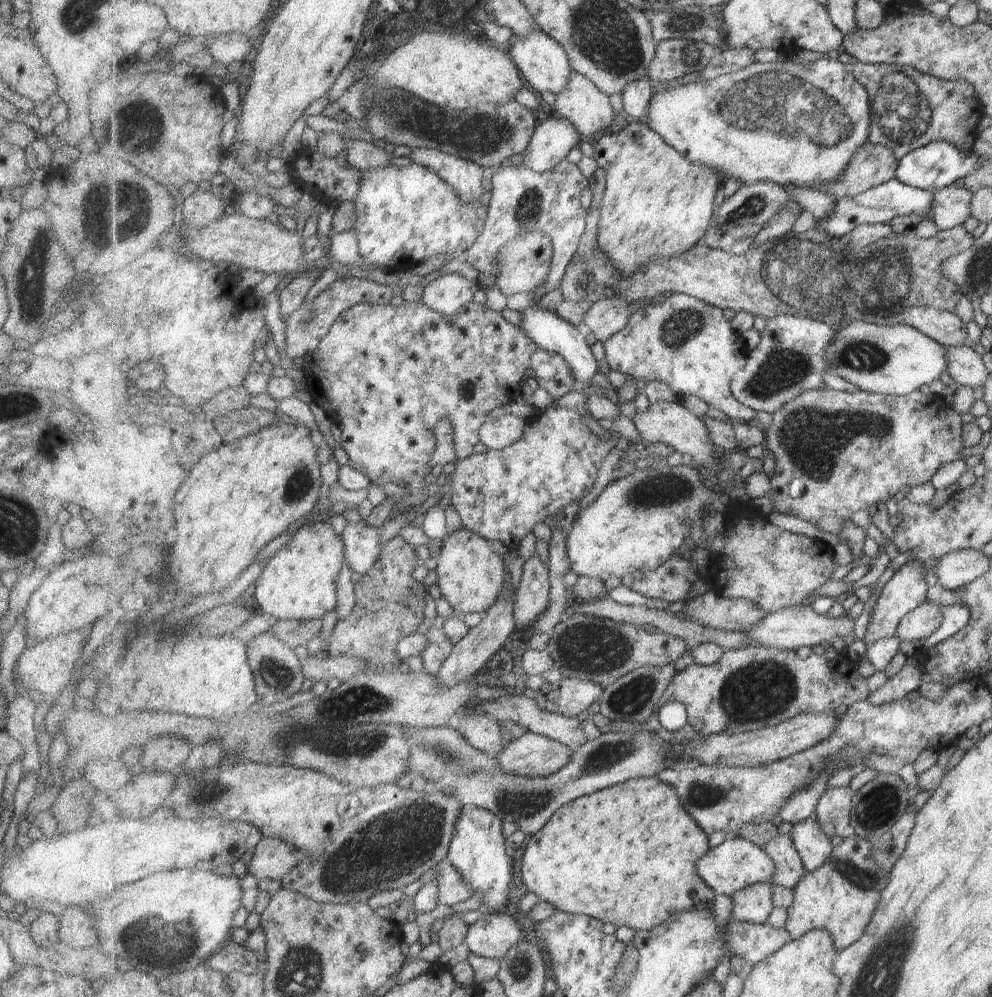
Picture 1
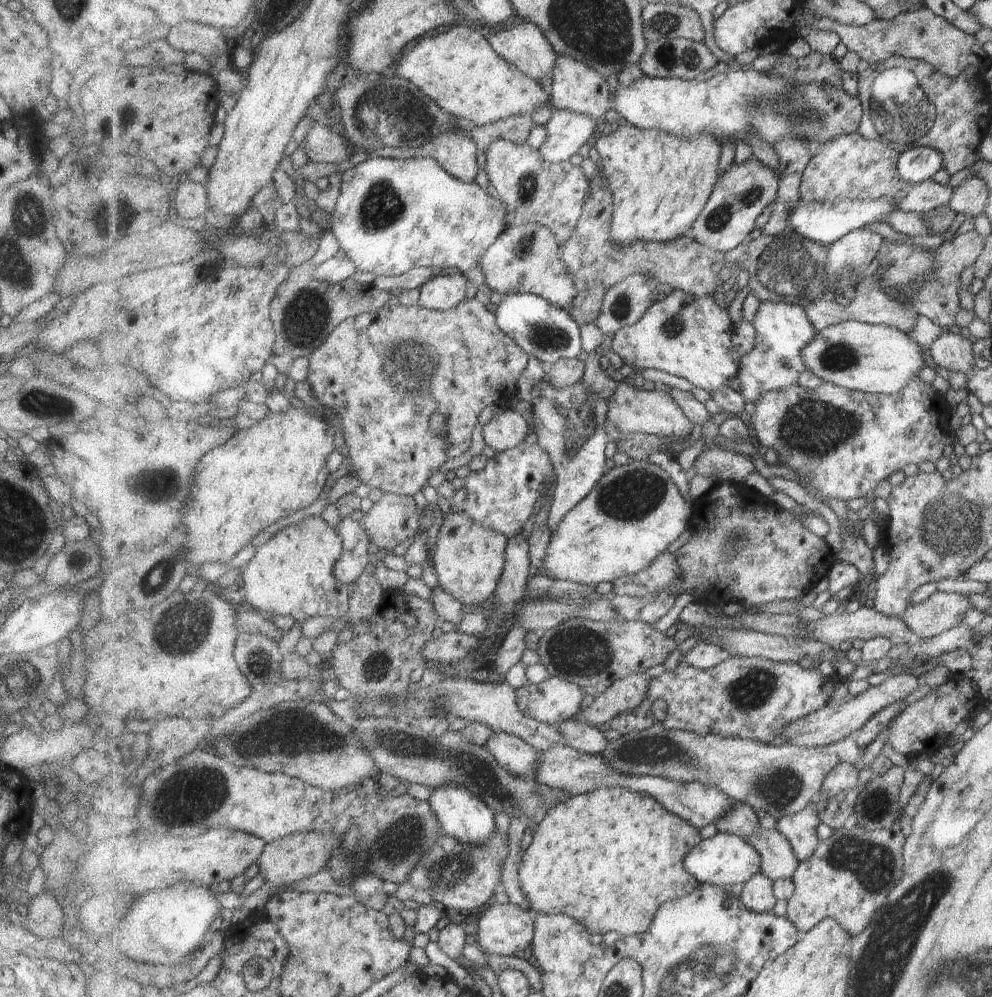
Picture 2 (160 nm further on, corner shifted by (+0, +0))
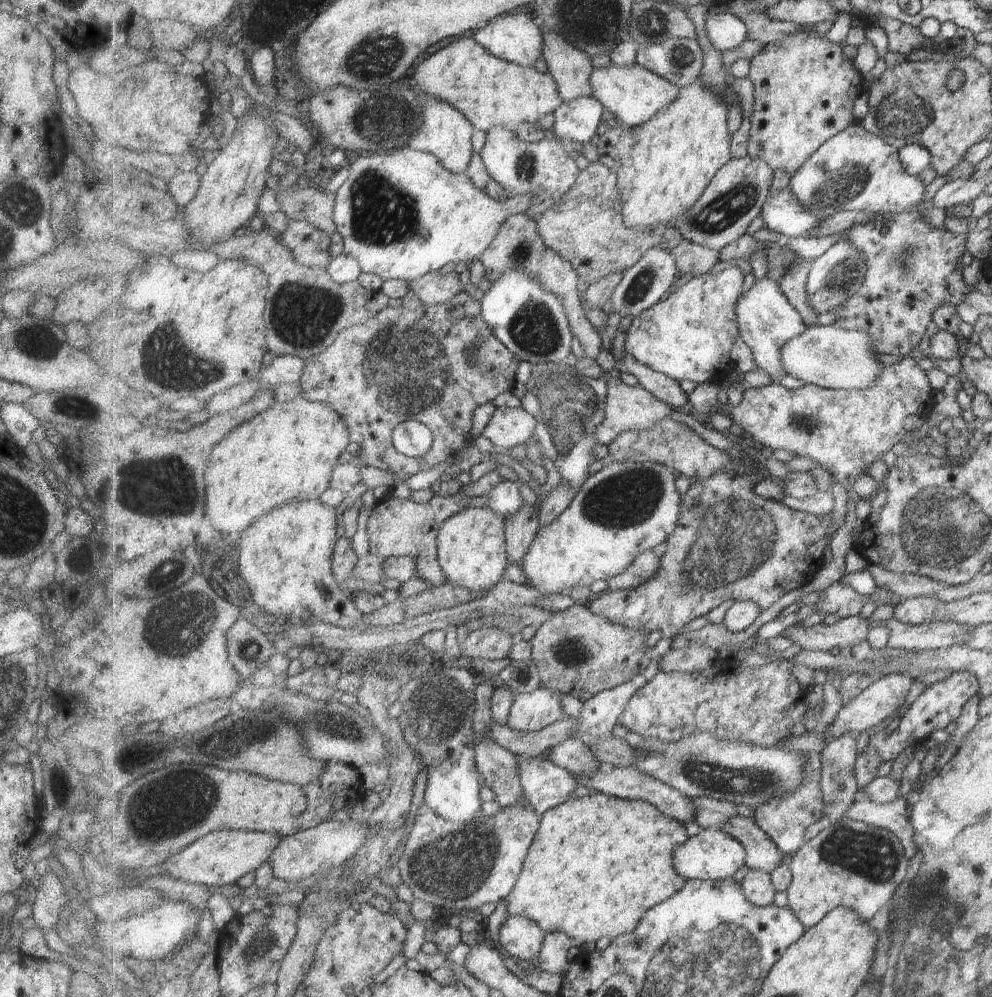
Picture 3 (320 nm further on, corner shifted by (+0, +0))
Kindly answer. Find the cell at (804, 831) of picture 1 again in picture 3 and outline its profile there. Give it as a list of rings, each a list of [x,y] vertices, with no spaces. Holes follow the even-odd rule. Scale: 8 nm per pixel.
[[[822,753],[806,754],[806,779],[802,780],[802,786],[794,791],[787,791],[786,795],[770,800],[770,803],[762,804],[754,810],[753,820],[775,841],[785,856],[793,856],[798,853],[803,843],[805,830],[815,824],[815,822],[824,822],[824,810],[826,807],[824,792],[822,791]]]

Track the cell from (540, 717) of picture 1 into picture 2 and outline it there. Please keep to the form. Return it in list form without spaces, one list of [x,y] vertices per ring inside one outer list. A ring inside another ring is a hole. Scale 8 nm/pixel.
[[[569,720],[558,724],[558,730],[563,733],[566,744],[582,753],[601,755],[610,743],[603,732],[596,726],[591,726],[583,720]]]

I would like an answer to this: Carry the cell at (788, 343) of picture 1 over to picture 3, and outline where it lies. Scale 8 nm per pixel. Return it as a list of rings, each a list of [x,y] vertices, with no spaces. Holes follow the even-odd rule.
[[[766,274],[762,279],[755,281],[755,284],[739,297],[737,316],[740,336],[752,350],[759,369],[767,372],[772,382],[787,374],[782,363],[782,348],[808,328],[802,313],[791,304],[782,291],[778,279]]]

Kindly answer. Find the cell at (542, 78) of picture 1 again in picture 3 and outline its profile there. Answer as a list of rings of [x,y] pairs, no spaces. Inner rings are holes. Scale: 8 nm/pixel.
[[[517,11],[515,14],[499,15],[472,34],[483,48],[495,56],[524,67],[533,66],[542,56],[544,47],[542,28],[538,19],[529,13]]]

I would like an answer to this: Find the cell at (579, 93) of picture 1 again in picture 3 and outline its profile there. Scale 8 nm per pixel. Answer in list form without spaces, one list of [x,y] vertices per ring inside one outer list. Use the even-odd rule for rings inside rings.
[[[541,28],[544,40],[542,56],[548,72],[557,81],[564,102],[591,96],[594,90],[590,78],[594,67],[590,56],[557,31]]]

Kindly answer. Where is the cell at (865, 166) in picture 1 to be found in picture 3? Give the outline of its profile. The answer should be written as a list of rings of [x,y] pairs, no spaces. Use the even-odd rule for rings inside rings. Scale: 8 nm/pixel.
[[[851,124],[825,142],[791,176],[789,188],[805,209],[822,217],[839,211],[884,215],[905,211],[919,203],[927,204],[923,200],[923,184],[905,171],[898,148],[869,132],[862,124]]]

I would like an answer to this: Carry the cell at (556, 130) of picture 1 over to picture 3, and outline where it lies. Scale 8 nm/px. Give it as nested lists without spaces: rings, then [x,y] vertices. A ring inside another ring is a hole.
[[[593,95],[564,102],[554,115],[555,138],[563,143],[571,140],[581,145],[597,136],[601,120],[606,119],[603,117],[603,104]]]

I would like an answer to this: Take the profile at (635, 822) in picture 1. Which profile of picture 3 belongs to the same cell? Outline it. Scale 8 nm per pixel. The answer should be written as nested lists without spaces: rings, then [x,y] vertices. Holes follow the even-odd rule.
[[[595,792],[593,795],[571,799],[562,805],[548,810],[542,814],[543,820],[530,851],[526,858],[526,864],[523,867],[522,874],[518,878],[514,891],[506,898],[506,910],[511,917],[527,917],[534,920],[547,933],[561,931],[567,933],[572,943],[582,944],[584,947],[591,946],[601,938],[608,938],[613,941],[622,934],[633,932],[647,911],[657,906],[660,902],[669,900],[674,894],[677,894],[686,886],[687,878],[681,876],[674,867],[674,850],[681,846],[690,837],[685,834],[683,822],[674,817],[667,816],[662,809],[642,800],[622,799],[605,793]]]

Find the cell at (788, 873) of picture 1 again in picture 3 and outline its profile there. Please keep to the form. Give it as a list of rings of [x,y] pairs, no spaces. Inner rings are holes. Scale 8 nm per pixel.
[[[735,815],[725,821],[720,828],[735,837],[746,848],[746,866],[771,874],[779,865],[788,861],[775,841],[753,820]]]

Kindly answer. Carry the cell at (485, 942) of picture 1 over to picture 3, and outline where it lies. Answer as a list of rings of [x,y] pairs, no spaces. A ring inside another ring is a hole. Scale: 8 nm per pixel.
[[[507,916],[500,928],[497,945],[514,960],[532,960],[536,963],[543,948],[546,932],[527,917]]]

